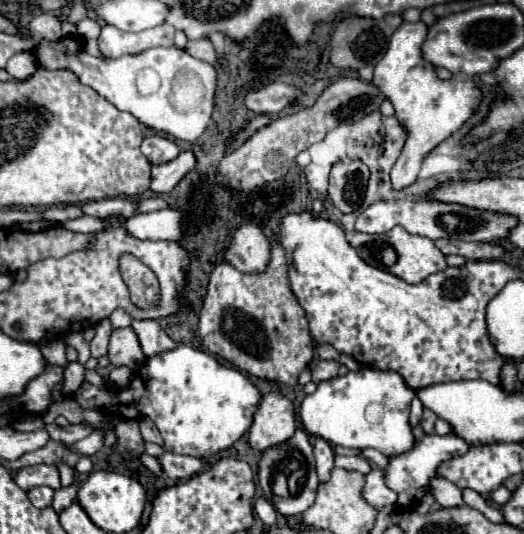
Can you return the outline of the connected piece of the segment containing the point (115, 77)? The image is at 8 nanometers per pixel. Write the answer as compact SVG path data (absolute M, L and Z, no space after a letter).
M40 41L36 45L36 59L38 65L44 65L46 69L74 71L84 85L106 97L120 111L128 111L142 125L182 141L196 141L206 131L212 117L218 73L214 65L194 59L176 45L152 47L150 51L140 51L138 55L124 55L118 59L98 59L86 51L68 55L64 45L58 41Z

